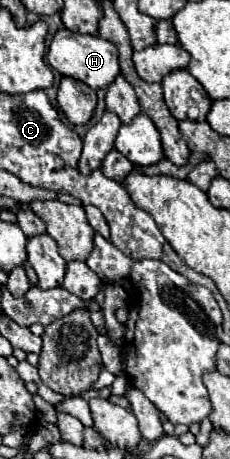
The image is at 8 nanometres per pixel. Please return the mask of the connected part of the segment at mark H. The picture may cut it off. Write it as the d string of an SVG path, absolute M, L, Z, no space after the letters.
M61 28L49 46L49 64L59 70L63 76L75 78L85 82L87 86L91 86L93 90L99 88L107 88L115 76L119 74L119 60L117 60L117 46L99 38L99 36L85 36L85 34L77 34L71 32L67 28Z

